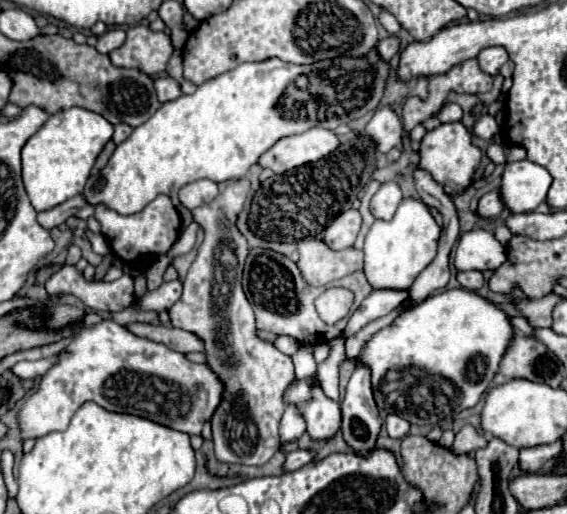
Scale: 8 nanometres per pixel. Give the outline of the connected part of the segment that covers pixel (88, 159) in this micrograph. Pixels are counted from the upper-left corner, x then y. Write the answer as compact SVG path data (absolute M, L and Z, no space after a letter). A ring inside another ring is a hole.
M67 108L51 116L23 146L23 184L37 212L49 210L65 200L81 194L97 154L111 138L113 126L101 116L85 108Z

